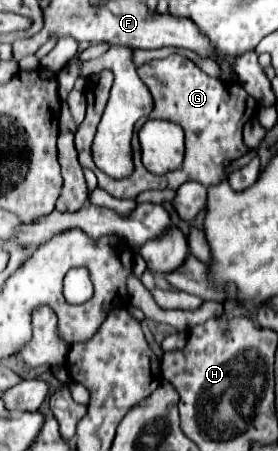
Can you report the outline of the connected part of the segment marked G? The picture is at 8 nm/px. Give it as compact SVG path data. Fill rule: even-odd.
M170 55L166 59L152 59L150 63L146 63L138 69L138 77L142 79L142 83L150 89L150 93L154 97L154 109L148 115L148 119L166 119L166 121L172 121L184 129L184 147L186 147L184 161L182 161L180 169L164 173L164 175L154 175L154 173L146 171L142 167L142 163L138 161L136 171L122 181L116 181L116 179L104 175L98 167L94 167L90 147L92 147L96 127L100 123L100 117L102 117L106 101L108 101L112 81L114 81L114 75L110 71L104 71L98 75L98 83L94 89L92 113L86 113L84 123L76 131L76 149L80 155L80 165L86 169L92 169L98 177L98 187L104 189L106 193L110 193L112 197L136 199L142 191L178 189L186 181L196 181L196 183L202 183L204 187L210 187L224 179L224 161L226 159L236 161L252 151L250 147L246 147L246 143L242 139L242 127L248 119L252 119L256 115L254 113L256 101L254 99L250 101L250 95L244 91L242 85L230 83L230 87L228 87L220 79L208 77L192 61L188 61L180 55Z

